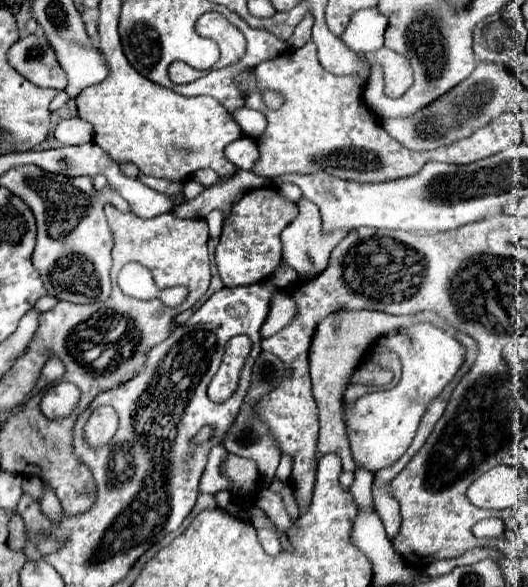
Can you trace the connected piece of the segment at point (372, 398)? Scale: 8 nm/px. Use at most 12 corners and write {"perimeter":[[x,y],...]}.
{"perimeter":[[433,325],[385,333],[401,357],[391,391],[343,409],[353,459],[371,473],[407,451],[465,347]]}

